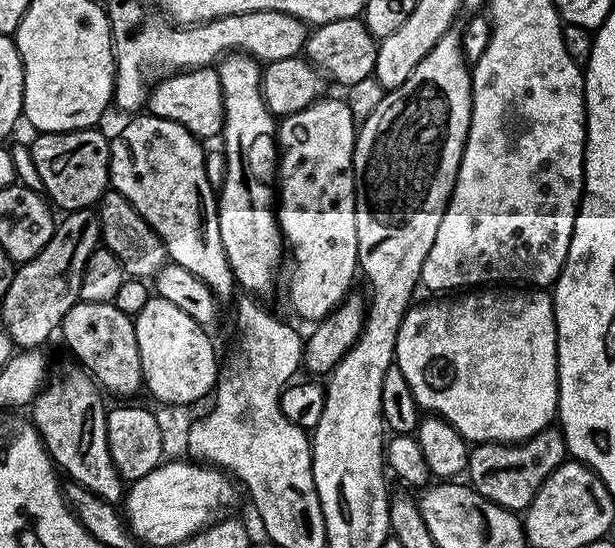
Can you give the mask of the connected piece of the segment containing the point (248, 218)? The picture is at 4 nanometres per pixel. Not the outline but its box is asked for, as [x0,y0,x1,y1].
[217,54,287,294]

